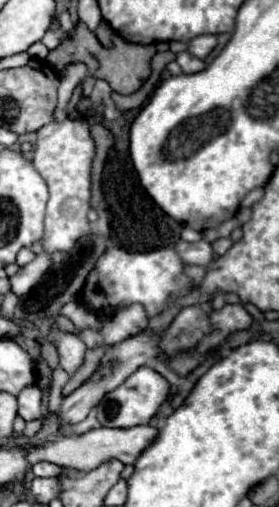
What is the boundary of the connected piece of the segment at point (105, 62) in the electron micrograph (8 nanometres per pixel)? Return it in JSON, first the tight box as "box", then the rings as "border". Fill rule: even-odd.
{"box":[46,23,156,95],"border":[[[78,23],[74,33],[70,33],[66,39],[62,39],[62,43],[54,51],[48,53],[46,63],[58,73],[66,71],[66,67],[72,65],[72,63],[84,63],[88,67],[90,75],[94,75],[96,79],[108,81],[112,91],[116,91],[120,95],[130,95],[130,93],[138,91],[142,87],[142,83],[148,79],[148,75],[150,75],[150,59],[156,53],[156,47],[154,45],[128,43],[120,35],[114,35],[114,45],[116,45],[116,49],[104,49],[98,43],[98,39],[96,39],[96,35],[92,31],[84,23]],[[128,63],[130,63],[130,79],[128,79]]]}

